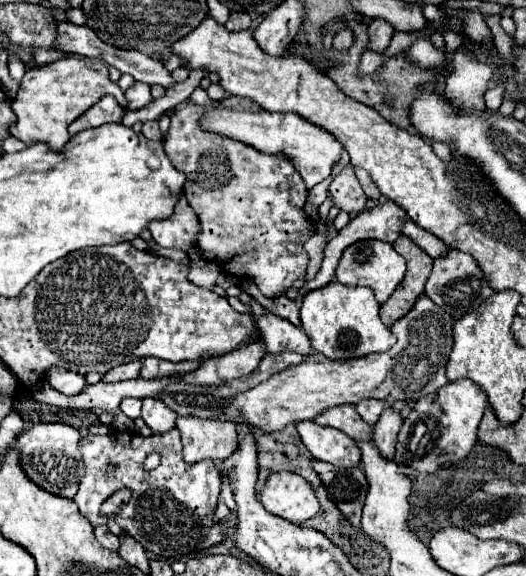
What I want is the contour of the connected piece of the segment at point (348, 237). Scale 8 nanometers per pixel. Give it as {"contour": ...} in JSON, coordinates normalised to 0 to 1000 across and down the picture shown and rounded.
{"contour":[[[734,349],[734,352],[726,352],[726,356],[715,356],[715,359],[707,359],[707,363],[696,363],[696,366],[681,370],[677,377],[669,377],[665,387],[643,405],[643,411],[631,415],[631,418],[620,425],[612,467],[605,470],[601,484],[593,484],[589,491],[582,491],[582,495],[570,502],[570,512],[586,509],[586,505],[593,505],[593,502],[616,498],[616,495],[624,495],[627,488],[635,488],[635,467],[639,467],[639,460],[643,460],[646,446],[650,446],[650,436],[654,436],[662,425],[677,422],[681,415],[726,415],[726,418],[749,422],[749,418],[764,408],[764,391],[768,391],[768,387],[772,387],[772,366],[768,366],[760,356],[753,356],[749,349]]]}

